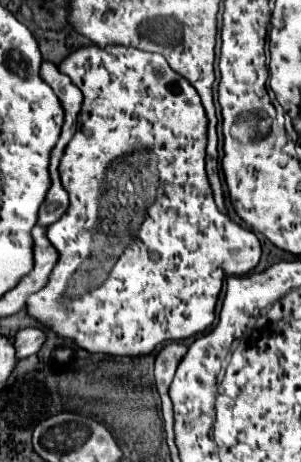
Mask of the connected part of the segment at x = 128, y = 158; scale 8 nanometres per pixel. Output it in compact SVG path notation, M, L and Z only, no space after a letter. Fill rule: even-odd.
M95 44L83 46L73 54L69 54L57 68L63 74L67 74L71 82L83 92L83 106L77 118L77 132L67 144L59 164L61 184L69 194L69 208L45 232L47 240L51 240L51 244L59 252L59 260L45 288L41 288L39 292L31 294L31 298L27 298L25 302L27 314L43 322L45 328L51 330L57 338L71 340L79 348L87 350L89 354L109 354L109 356L147 356L163 342L179 342L207 330L215 318L215 306L217 306L217 298L223 282L229 276L243 276L259 264L261 242L249 228L235 224L229 216L221 214L215 206L213 192L205 172L207 116L197 90L191 86L187 78L171 70L171 66L163 56L143 52L137 48L125 48L125 46L105 46L105 48L99 48Z

